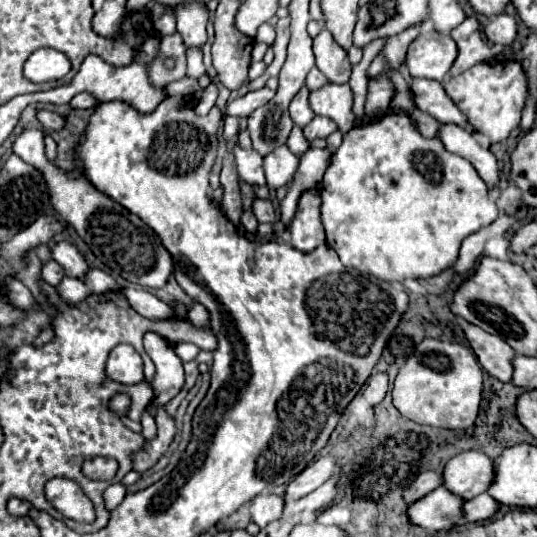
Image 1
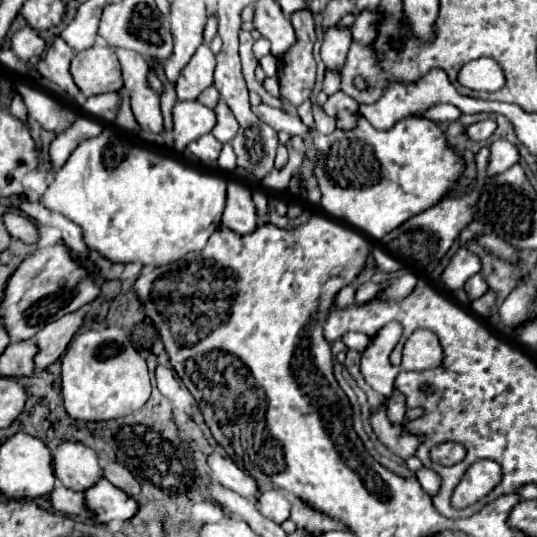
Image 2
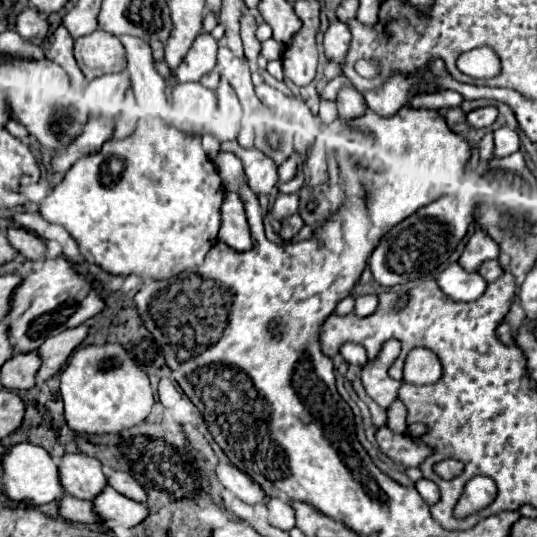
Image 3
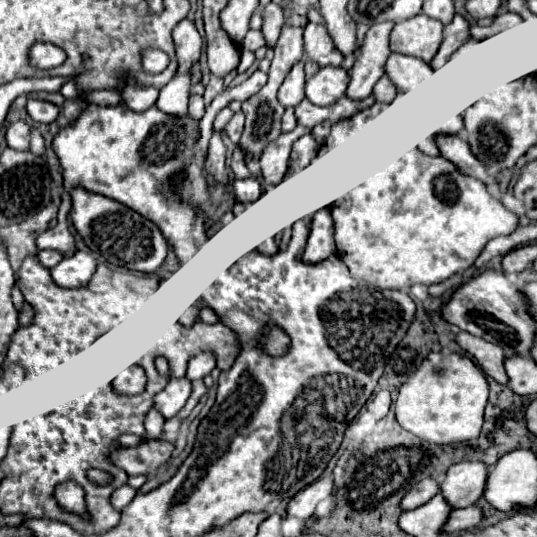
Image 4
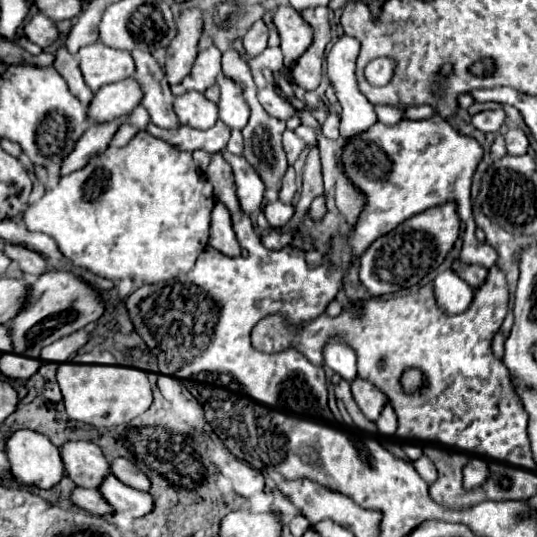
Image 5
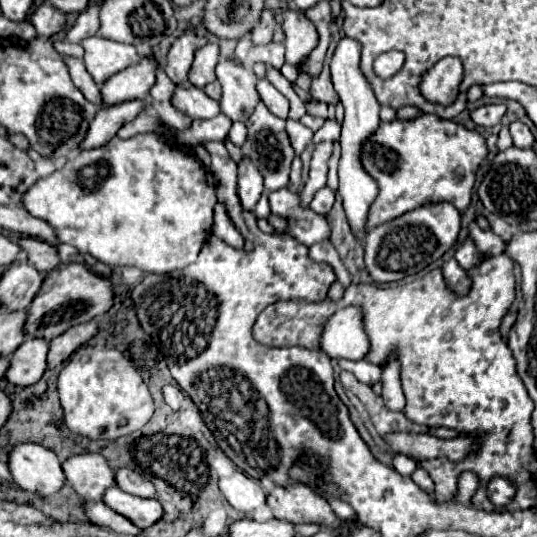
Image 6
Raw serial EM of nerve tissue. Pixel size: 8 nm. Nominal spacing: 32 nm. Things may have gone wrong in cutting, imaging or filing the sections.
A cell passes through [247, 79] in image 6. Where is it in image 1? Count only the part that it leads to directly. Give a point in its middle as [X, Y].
[301, 116]

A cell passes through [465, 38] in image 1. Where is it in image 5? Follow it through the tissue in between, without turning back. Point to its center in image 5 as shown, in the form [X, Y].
[65, 64]

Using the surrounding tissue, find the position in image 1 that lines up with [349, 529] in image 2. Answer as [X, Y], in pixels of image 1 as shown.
[191, 536]

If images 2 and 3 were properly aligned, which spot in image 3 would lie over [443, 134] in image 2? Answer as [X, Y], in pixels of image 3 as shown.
[443, 121]

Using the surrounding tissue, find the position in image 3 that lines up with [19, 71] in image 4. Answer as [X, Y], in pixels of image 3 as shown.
[504, 79]

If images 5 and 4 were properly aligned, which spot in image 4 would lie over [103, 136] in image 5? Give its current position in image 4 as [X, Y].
[442, 144]

